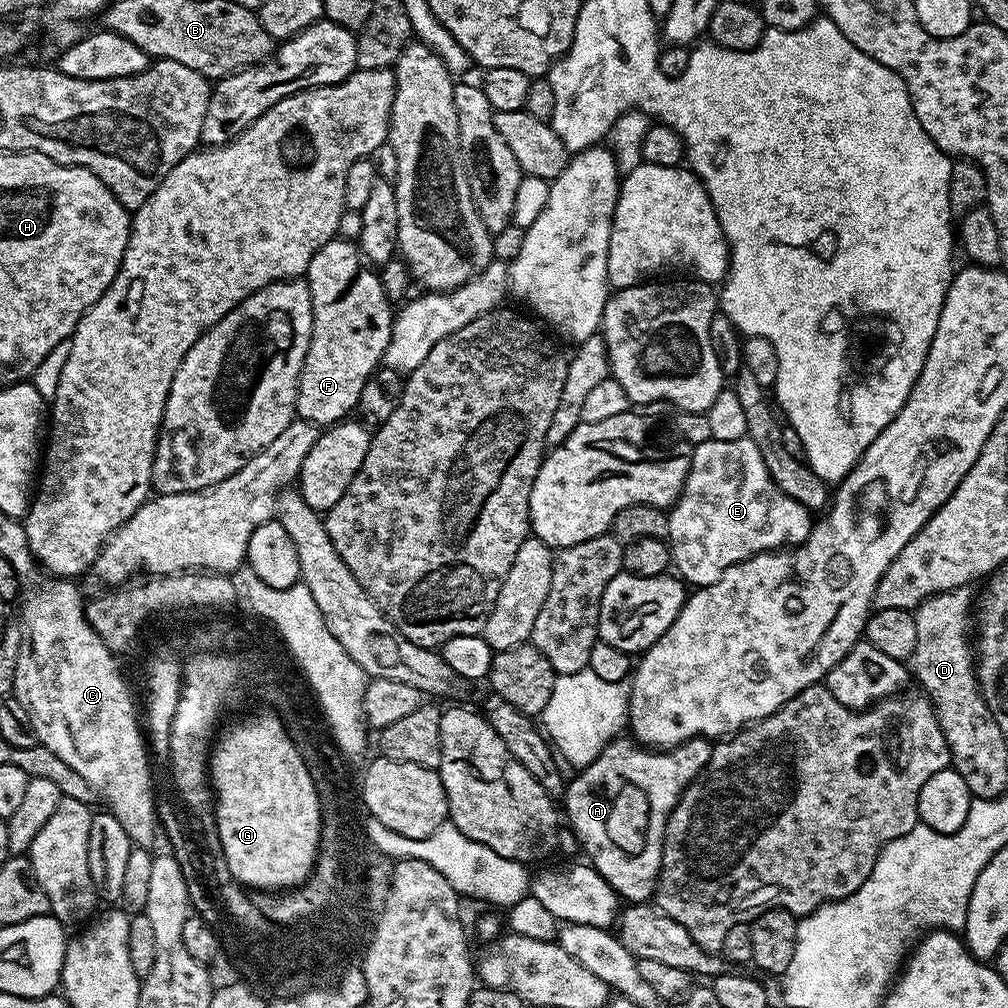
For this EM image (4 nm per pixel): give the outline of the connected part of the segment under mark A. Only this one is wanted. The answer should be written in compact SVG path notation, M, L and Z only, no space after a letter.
M695 736L693 740L687 740L676 745L675 748L667 750L653 750L648 746L641 746L635 739L617 738L612 743L607 744L602 750L602 754L598 754L598 758L594 758L594 762L590 762L586 767L579 769L576 777L567 781L562 797L562 812L568 815L566 820L567 827L572 829L576 835L577 842L580 844L583 855L588 855L587 859L591 866L596 868L598 874L602 876L615 890L620 898L633 904L643 904L653 899L656 882L660 879L660 867L662 866L662 850L664 849L664 835L666 834L666 826L668 825L668 816L674 810L674 806L679 802L680 795L693 784L695 780L702 774L702 770L710 762L710 754L712 753L714 744L711 739Z

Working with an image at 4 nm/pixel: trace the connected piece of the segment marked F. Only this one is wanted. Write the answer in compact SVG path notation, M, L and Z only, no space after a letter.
M333 238L310 258L306 273L312 299L312 337L296 391L296 416L317 426L339 424L357 407L362 386L373 379L372 372L381 367L384 351L390 342L394 308L382 290L379 275L366 263L359 247L351 240Z

